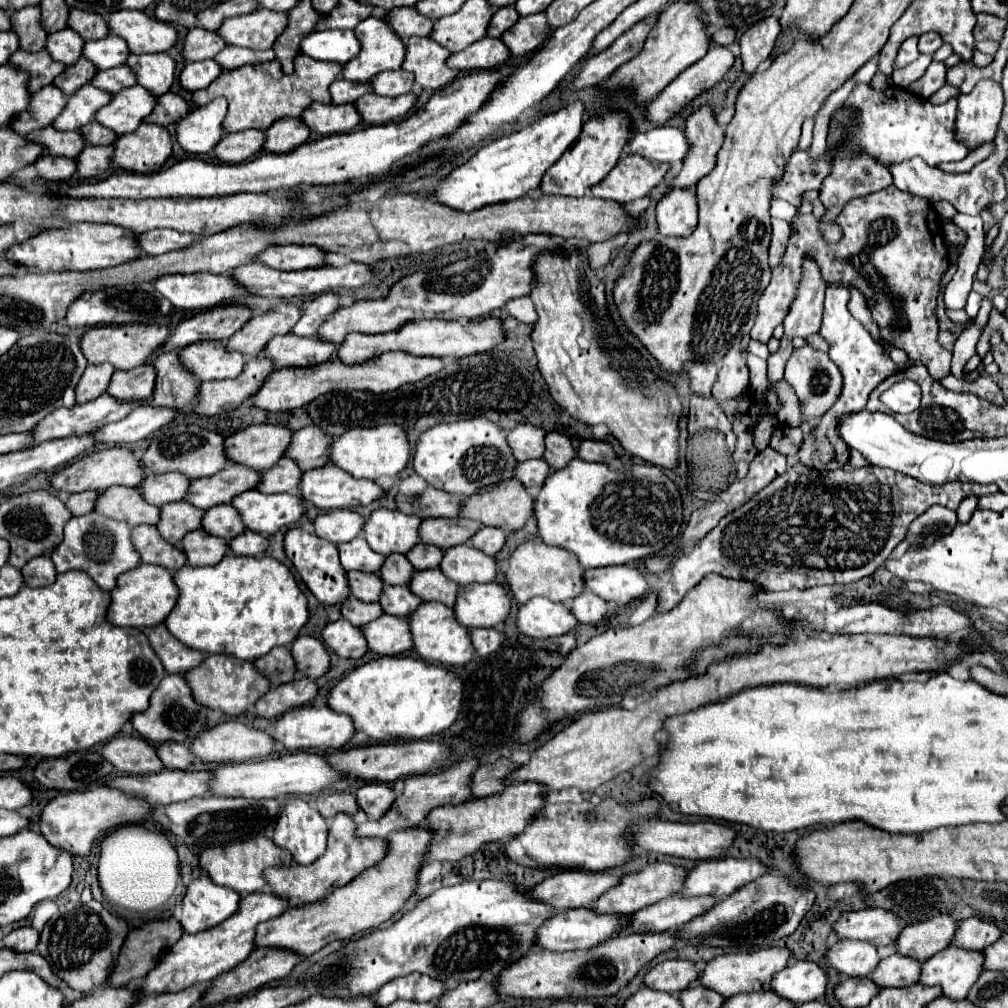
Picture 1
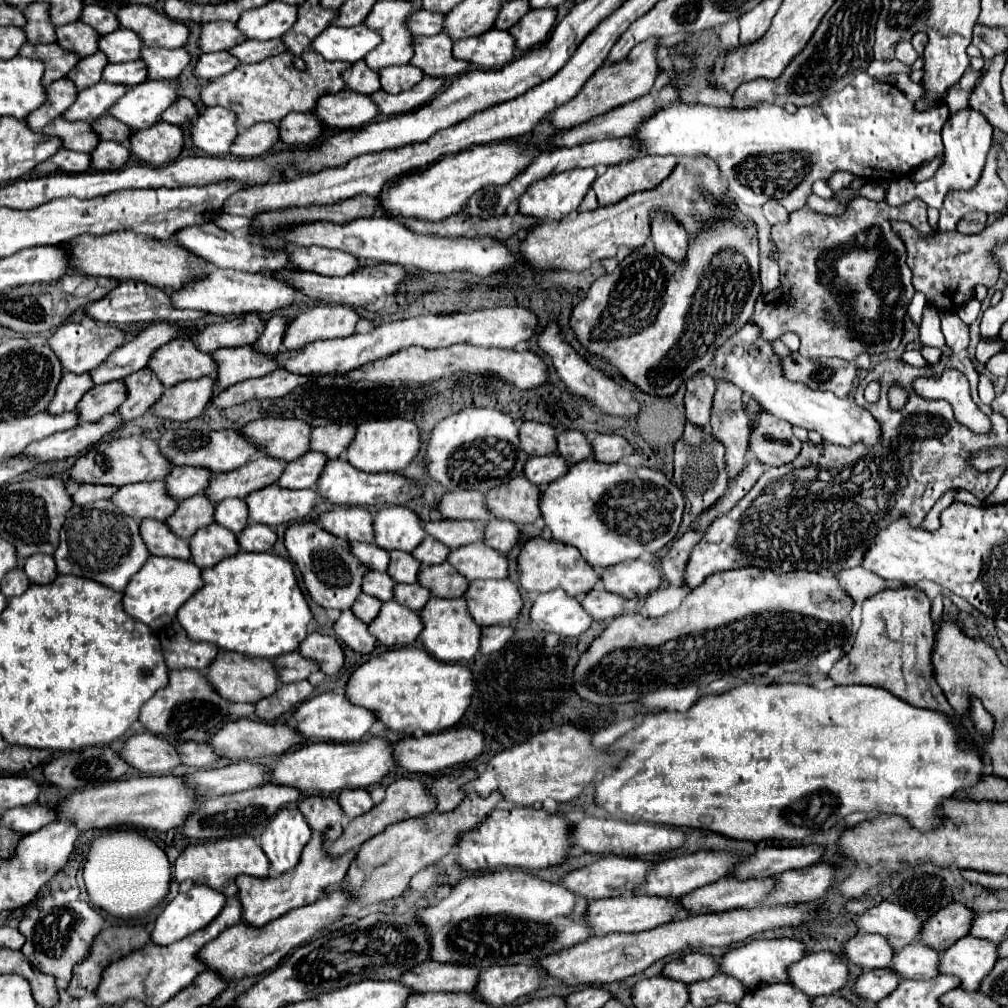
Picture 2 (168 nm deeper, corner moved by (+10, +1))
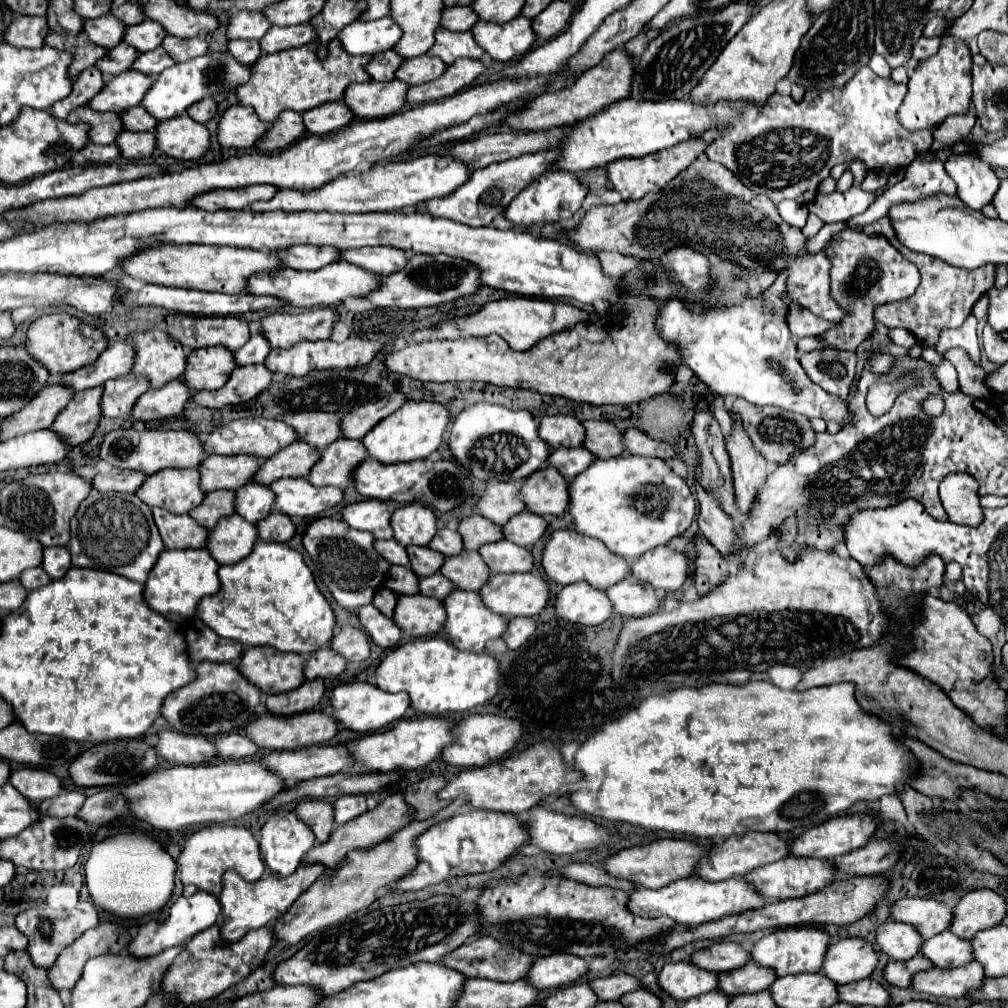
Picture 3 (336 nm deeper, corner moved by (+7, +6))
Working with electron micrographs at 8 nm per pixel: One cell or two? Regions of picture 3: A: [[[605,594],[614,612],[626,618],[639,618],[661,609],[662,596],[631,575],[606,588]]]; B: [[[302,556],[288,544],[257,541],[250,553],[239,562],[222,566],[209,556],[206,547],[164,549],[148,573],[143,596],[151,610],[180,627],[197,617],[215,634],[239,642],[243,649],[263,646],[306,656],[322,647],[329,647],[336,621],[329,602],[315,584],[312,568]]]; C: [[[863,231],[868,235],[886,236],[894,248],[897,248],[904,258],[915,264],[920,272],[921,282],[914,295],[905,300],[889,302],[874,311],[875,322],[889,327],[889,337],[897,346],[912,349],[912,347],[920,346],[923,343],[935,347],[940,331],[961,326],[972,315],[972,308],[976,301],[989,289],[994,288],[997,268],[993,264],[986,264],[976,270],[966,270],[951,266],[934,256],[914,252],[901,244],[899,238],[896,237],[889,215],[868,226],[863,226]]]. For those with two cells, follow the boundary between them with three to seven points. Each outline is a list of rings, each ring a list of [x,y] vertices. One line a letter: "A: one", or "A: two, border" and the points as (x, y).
A: one
B: two, border (219, 565), (219, 587), (197, 602), (194, 612), (196, 616)
C: two, border (889, 329), (906, 327), (921, 343)

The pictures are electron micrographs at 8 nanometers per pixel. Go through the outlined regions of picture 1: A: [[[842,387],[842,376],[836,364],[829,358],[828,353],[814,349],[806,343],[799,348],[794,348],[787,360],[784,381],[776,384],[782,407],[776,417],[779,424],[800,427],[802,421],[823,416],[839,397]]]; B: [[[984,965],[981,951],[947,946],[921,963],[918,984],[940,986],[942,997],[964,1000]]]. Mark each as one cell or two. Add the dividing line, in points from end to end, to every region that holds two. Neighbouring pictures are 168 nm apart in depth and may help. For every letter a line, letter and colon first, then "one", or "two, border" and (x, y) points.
A: two, border (783, 381), (797, 398), (800, 412), (804, 419)
B: one

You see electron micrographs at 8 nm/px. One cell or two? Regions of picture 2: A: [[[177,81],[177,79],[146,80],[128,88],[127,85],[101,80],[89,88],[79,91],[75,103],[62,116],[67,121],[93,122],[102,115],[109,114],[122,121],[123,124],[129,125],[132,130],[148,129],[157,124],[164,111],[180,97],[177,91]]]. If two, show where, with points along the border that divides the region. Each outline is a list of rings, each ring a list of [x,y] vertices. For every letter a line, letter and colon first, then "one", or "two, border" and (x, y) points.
A: two, border (128, 88), (108, 109), (108, 113)

